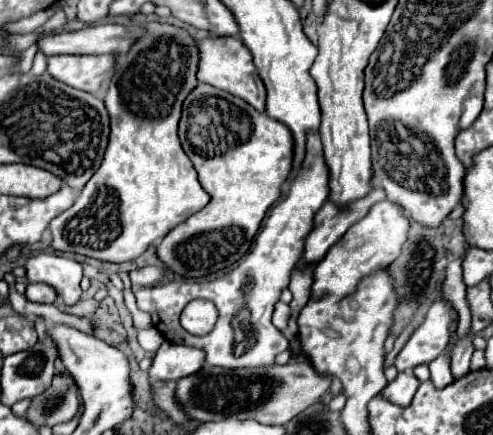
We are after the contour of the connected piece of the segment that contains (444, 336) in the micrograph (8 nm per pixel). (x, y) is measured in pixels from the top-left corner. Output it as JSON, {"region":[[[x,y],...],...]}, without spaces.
{"region":[[[436,298],[424,318],[424,324],[414,330],[402,352],[396,356],[394,366],[398,370],[412,370],[418,364],[430,364],[446,350],[450,342],[450,326],[456,318],[458,312],[442,298]]]}

